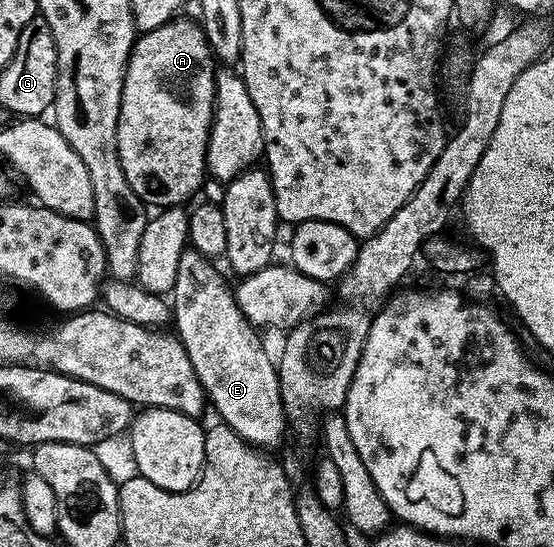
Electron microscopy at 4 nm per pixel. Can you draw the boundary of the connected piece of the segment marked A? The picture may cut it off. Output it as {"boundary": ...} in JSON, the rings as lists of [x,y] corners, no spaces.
{"boundary":[[[175,19],[164,23],[155,29],[145,30],[135,40],[130,58],[124,71],[124,87],[122,88],[122,98],[120,99],[120,119],[118,120],[118,158],[120,167],[124,171],[124,179],[128,179],[128,187],[141,199],[148,207],[182,207],[186,200],[197,191],[202,185],[202,180],[207,180],[208,170],[206,167],[206,148],[210,138],[210,124],[214,122],[214,79],[216,76],[216,58],[208,39],[204,35],[201,24],[197,20],[182,21]]]}

